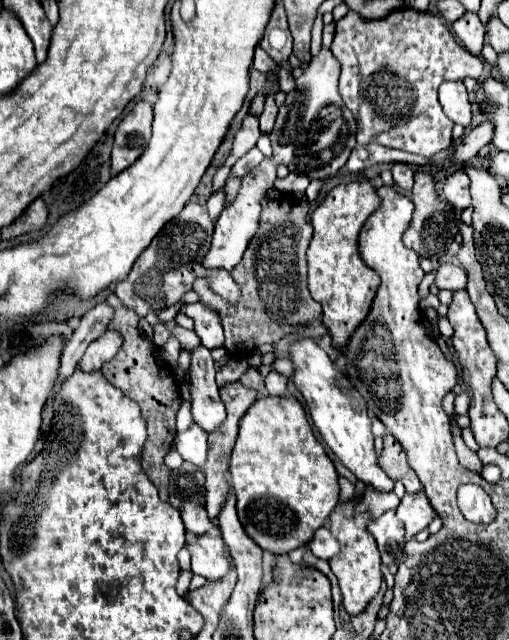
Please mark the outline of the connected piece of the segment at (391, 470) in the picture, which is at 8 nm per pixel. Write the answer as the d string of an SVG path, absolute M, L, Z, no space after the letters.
M385 434L385 438L383 438L383 452L381 452L379 464L389 474L389 478L401 480L405 484L407 492L419 492L423 488L417 474L407 464L405 456L399 456L397 440L393 436L389 436L389 434Z

